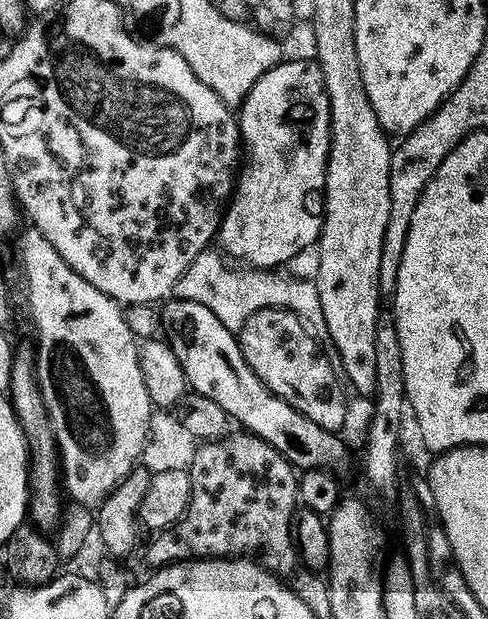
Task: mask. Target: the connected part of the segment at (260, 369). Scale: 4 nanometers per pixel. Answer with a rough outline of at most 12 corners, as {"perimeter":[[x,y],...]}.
{"perimeter":[[264,307],[237,333],[275,396],[339,433],[336,366],[294,312]]}

